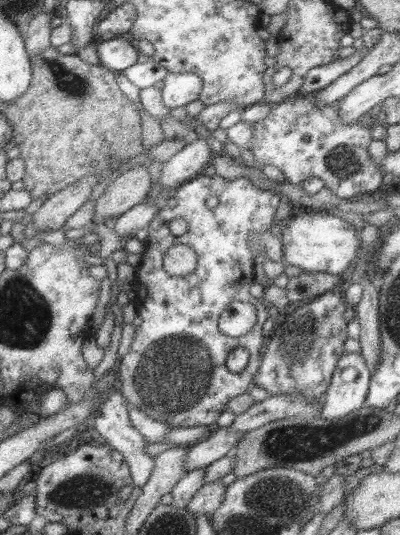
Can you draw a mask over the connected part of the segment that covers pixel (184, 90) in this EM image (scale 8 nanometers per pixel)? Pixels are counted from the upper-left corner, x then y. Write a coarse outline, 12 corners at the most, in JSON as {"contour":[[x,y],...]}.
{"contour":[[170,72],[161,81],[162,104],[185,106],[196,100],[202,80]]}

